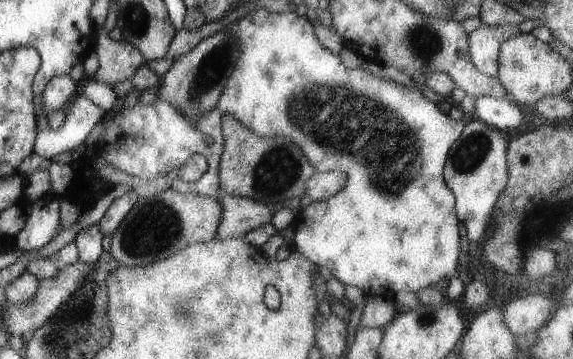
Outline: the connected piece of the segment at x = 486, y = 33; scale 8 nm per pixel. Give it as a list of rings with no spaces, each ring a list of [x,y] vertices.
[[[482,24],[469,33],[469,54],[480,73],[494,78],[499,70],[501,45],[511,37],[520,34],[519,26],[487,26]]]

